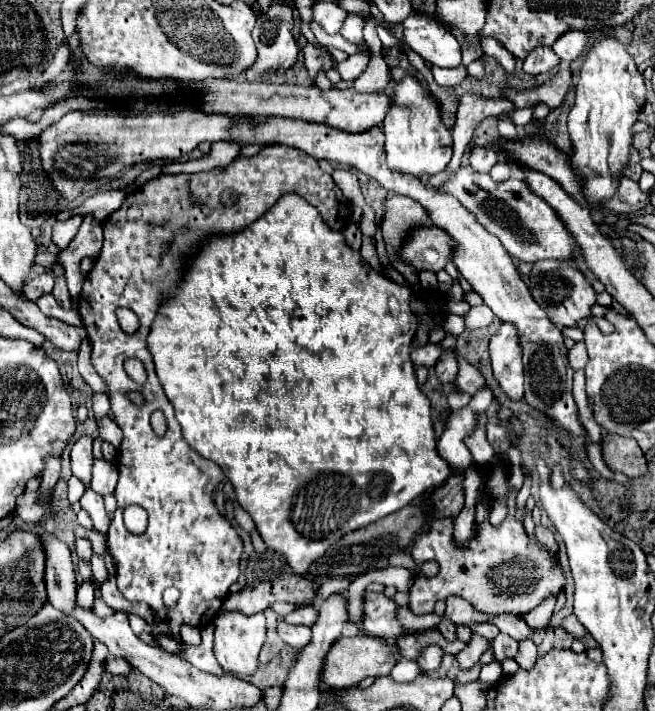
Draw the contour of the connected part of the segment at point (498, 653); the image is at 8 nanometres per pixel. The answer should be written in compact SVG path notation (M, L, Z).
M499 633L492 641L495 659L499 662L504 657L513 659L518 650L518 642L505 633Z

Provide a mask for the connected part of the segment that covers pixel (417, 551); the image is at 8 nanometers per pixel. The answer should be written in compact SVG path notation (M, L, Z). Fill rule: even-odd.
M497 460L495 466L489 464L489 466L481 468L481 472L485 476L487 494L493 500L505 498L509 514L507 514L507 518L499 526L493 526L489 520L481 522L477 526L473 538L469 540L469 544L465 548L459 548L455 544L455 538L453 538L453 518L435 518L433 502L427 502L427 504L421 506L423 514L427 516L429 530L427 530L427 534L423 532L423 534L417 536L417 540L415 540L413 548L411 548L411 554L413 554L415 564L423 564L427 560L435 560L441 570L433 578L425 578L421 572L415 574L415 580L411 584L411 588L409 588L409 608L413 610L413 614L431 614L435 610L435 602L437 600L443 600L449 594L455 594L455 596L465 598L477 612L483 612L483 614L493 614L493 616L495 614L525 616L535 606L539 606L545 598L549 598L549 596L557 598L565 590L565 574L563 574L563 570L559 566L559 544L553 538L553 532L547 526L537 524L535 526L535 538L529 538L525 528L523 528L523 524L519 524L517 518L515 518L515 494L509 494L509 470L507 470L507 464L503 460Z

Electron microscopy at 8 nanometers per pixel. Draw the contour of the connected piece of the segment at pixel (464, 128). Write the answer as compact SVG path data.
M465 92L459 102L459 112L457 112L457 124L453 128L453 156L447 168L440 173L430 177L427 186L441 189L443 184L452 178L461 166L463 152L467 150L473 132L481 120L487 116L501 116L507 114L509 110L515 110L513 102L501 100L501 98L485 98L477 92Z

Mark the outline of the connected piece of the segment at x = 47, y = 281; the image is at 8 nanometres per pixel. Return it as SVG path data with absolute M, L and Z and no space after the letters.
M41 274L33 280L29 280L23 288L23 294L29 298L29 300L37 300L41 294L47 294L53 290L53 276L51 274Z

